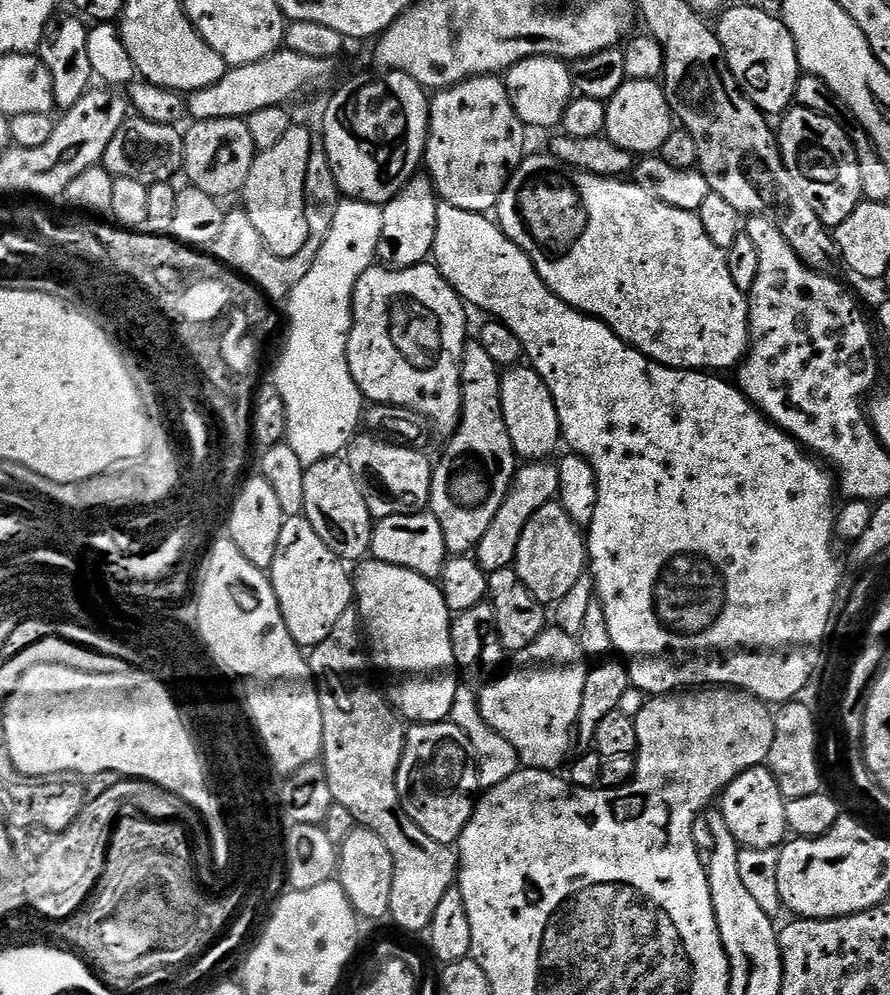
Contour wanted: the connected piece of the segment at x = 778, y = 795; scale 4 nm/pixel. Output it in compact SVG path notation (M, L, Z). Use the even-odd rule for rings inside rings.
M767 767L751 768L734 778L724 789L718 807L726 818L726 826L730 826L730 834L745 849L779 849L789 835L786 801Z

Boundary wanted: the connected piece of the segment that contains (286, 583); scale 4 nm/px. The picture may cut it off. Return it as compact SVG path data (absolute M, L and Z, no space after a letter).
M303 514L285 519L282 534L278 534L278 550L274 550L270 579L286 630L290 630L290 638L294 638L300 649L311 650L326 642L338 618L353 607L352 576L349 569L347 572L344 568L347 568L345 561L318 538L314 526L310 526Z

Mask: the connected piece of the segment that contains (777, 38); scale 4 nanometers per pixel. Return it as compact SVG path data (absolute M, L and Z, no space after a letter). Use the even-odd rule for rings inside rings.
M752 4L725 7L719 13L718 19L720 21L715 21L714 31L726 54L726 62L734 74L736 85L765 116L776 118L787 112L796 99L796 87L802 69L798 62L794 38L783 19L779 15L771 16Z

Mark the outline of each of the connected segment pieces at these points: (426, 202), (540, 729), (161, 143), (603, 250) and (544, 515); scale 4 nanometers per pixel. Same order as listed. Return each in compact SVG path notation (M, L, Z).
M424 174L413 176L393 200L383 205L382 238L376 251L377 261L390 268L409 268L425 263L432 256L440 203L431 179Z
M555 626L545 628L526 650L515 653L514 660L516 665L508 673L489 679L479 689L482 718L518 750L523 767L556 772L564 759L566 764L568 751L574 745L578 710L582 710L582 686L586 686L589 665L579 639Z
M133 115L118 126L114 138L110 138L110 146L106 146L106 154L102 167L111 176L134 178L134 182L143 184L167 184L175 181L184 166L184 138L181 129L174 124L159 124L146 118Z
M528 154L508 179L508 185L504 187L504 192L494 209L494 216L500 229L529 256L532 265L536 267L538 274L554 295L565 300L571 308L576 308L587 316L595 316L607 328L614 330L618 338L625 340L632 348L637 348L643 356L671 368L720 370L716 368L735 369L748 355L748 297L742 290L738 290L738 286L734 286L734 278L730 278L727 251L710 242L697 213L678 210L678 206L666 206L666 202L658 202L654 194L646 194L642 186L627 179L583 172L580 168L572 168L562 163L551 154L545 156Z
M559 502L542 506L526 522L522 536L518 538L516 563L514 565L518 578L545 606L555 606L560 599L578 582L578 578L586 575L588 564L588 545L581 525L574 523L570 514Z

